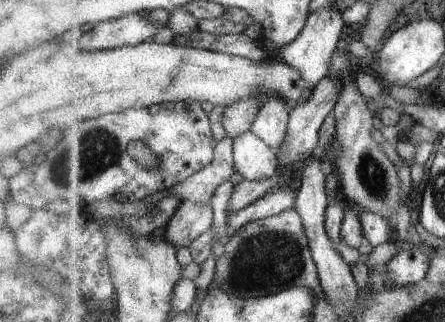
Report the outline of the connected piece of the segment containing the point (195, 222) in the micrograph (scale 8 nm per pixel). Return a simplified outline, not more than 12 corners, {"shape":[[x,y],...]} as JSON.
{"shape":[[183,200],[164,237],[187,248],[212,229],[214,205]]}

